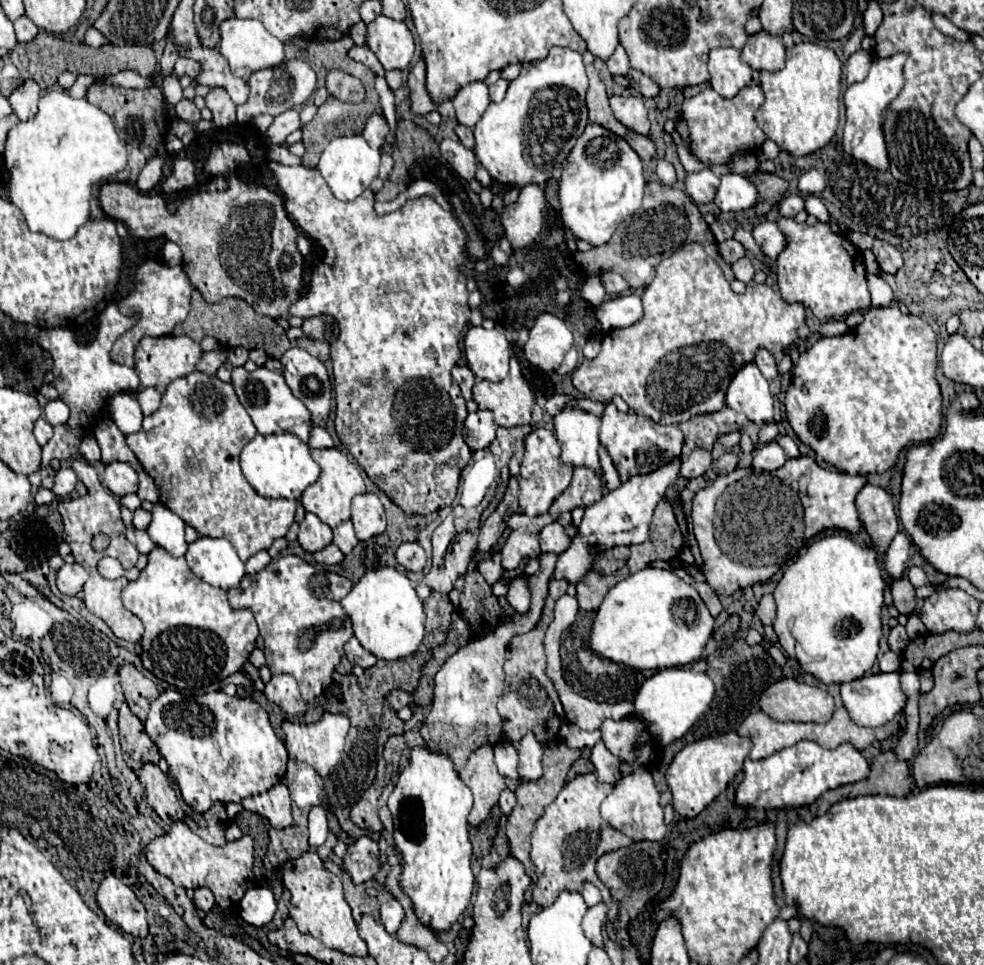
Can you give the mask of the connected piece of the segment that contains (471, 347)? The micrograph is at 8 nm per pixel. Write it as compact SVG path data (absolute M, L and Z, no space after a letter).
M470 327L464 337L468 367L478 379L502 381L508 375L512 345L500 329Z

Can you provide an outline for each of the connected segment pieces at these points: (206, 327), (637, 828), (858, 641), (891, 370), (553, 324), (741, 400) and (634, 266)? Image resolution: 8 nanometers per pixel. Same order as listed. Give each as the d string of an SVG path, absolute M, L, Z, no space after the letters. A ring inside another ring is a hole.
M192 291L188 317L182 323L178 323L172 333L174 335L180 335L180 333L188 335L194 341L202 341L204 337L214 337L226 349L234 349L234 347L264 349L270 357L276 357L276 359L280 359L290 349L290 339L288 339L286 331L276 323L276 337L272 337L274 335L274 319L258 315L246 301L226 297L224 301L216 303L216 305L208 305L206 301L202 301L198 291Z
M638 767L634 773L626 775L614 791L602 801L602 817L620 833L634 841L662 841L666 835L666 825L660 807L660 793L652 781L652 775L646 767Z
M828 535L816 539L808 551L792 563L774 589L778 615L774 629L778 633L780 647L790 659L798 659L800 667L814 675L824 685L838 685L864 677L872 669L878 655L878 641L882 637L882 603L884 603L884 581L878 569L876 551L860 547L848 535Z
M896 305L870 309L870 311L864 313L864 321L858 327L854 327L850 333L838 335L838 337L822 337L806 353L800 355L800 359L794 367L792 383L786 391L784 407L786 407L788 423L792 425L798 439L804 445L812 447L818 457L822 457L826 463L834 465L838 471L848 473L848 475L884 473L898 461L898 455L902 453L902 449L912 447L916 443L936 439L938 433L940 433L940 427L942 427L942 393L940 393L940 385L936 381L936 333L932 331L932 327L924 319L914 317L914 315L904 315Z
M542 313L532 329L530 339L524 345L524 357L530 365L540 367L542 371L556 371L572 347L572 331L556 315Z
M754 363L744 365L744 369L736 373L732 385L728 387L726 403L758 425L772 421L774 415L768 381L762 377L760 369Z
M648 183L640 209L618 225L612 239L606 245L592 247L586 253L576 253L574 259L588 273L616 271L630 283L630 287L638 289L638 287L648 287L650 285L650 281L654 277L654 267L664 257L674 253L678 249L678 245L688 245L688 243L694 243L694 241L702 243L704 251L724 271L726 281L732 283L734 281L732 267L720 257L720 253L716 249L716 239L714 239L710 227L706 225L706 221L702 219L694 201L684 191L680 191L676 187L668 187L668 185L662 185L662 183Z

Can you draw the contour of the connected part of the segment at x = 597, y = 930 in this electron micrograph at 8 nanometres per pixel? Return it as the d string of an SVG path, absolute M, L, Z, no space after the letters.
M604 903L588 907L588 911L584 915L584 921L582 921L584 935L592 941L592 945L598 947L603 947L602 925L606 921L606 911L608 911L608 907Z

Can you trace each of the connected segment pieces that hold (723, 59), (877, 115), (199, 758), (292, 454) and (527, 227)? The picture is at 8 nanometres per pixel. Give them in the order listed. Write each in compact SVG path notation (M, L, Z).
M732 47L712 49L708 69L712 89L726 99L732 99L752 79L752 69L740 61L740 51Z
M894 53L890 57L876 57L872 61L870 73L864 81L854 83L844 93L844 105L846 105L846 125L844 125L844 137L842 147L846 153L850 153L854 159L868 163L870 167L878 171L888 169L888 151L886 141L882 133L882 121L884 111L890 105L892 99L902 91L904 87L904 63L908 59L908 53Z
M164 691L156 701L152 701L148 717L144 721L146 733L160 749L162 757L170 767L170 775L176 779L182 799L196 811L206 813L216 801L240 803L244 797L268 791L286 773L288 751L284 743L274 733L268 713L252 699L230 697L224 691L206 693L194 703L186 701L178 691Z
M278 433L278 435L256 435L240 455L240 467L252 489L262 497L284 497L300 499L302 491L320 477L320 467L310 457L310 449L296 435Z
M528 183L520 189L516 203L504 209L502 225L514 249L520 245L530 245L538 237L544 223L544 205L544 189L540 185Z

